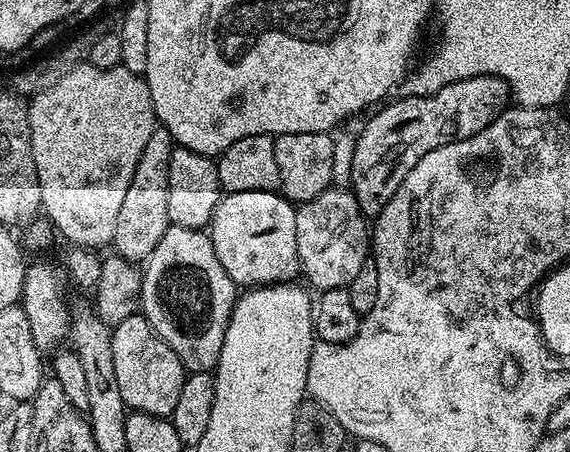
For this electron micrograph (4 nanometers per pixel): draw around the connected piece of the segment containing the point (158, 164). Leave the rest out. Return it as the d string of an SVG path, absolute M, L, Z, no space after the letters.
M154 129L143 149L143 157L139 157L139 165L135 165L135 177L131 177L131 185L123 197L123 206L119 208L111 244L112 250L129 263L137 265L148 259L155 245L163 241L163 233L167 233L171 226L167 213L168 165L174 148L168 131Z

